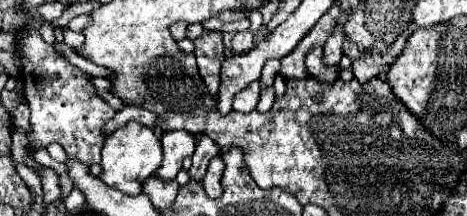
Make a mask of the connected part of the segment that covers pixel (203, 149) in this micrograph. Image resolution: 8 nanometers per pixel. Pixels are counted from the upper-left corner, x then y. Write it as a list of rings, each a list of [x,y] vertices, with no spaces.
[[[201,136],[199,142],[197,142],[197,148],[195,148],[193,156],[191,156],[193,166],[189,168],[189,176],[193,180],[203,180],[211,158],[215,158],[217,154],[219,154],[219,146],[213,144],[213,140],[209,136]]]

